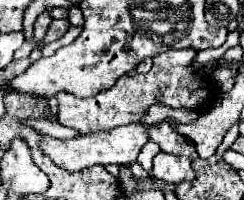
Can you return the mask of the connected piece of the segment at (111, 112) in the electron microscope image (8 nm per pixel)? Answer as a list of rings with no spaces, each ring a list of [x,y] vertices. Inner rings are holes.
[[[185,48],[185,50],[169,50],[163,54],[153,56],[153,68],[149,70],[149,74],[135,74],[135,76],[121,76],[113,88],[85,100],[77,100],[77,96],[69,96],[67,92],[59,92],[57,100],[59,100],[59,114],[57,114],[57,122],[73,128],[81,134],[87,132],[99,132],[99,130],[111,130],[115,126],[123,126],[123,124],[131,124],[131,122],[141,122],[143,114],[147,112],[147,108],[151,104],[165,104],[171,108],[185,108],[185,110],[193,110],[193,112],[203,112],[209,106],[209,98],[211,102],[217,98],[217,90],[211,82],[211,78],[203,78],[201,72],[193,70],[193,60],[195,60],[197,52],[193,48]]]

